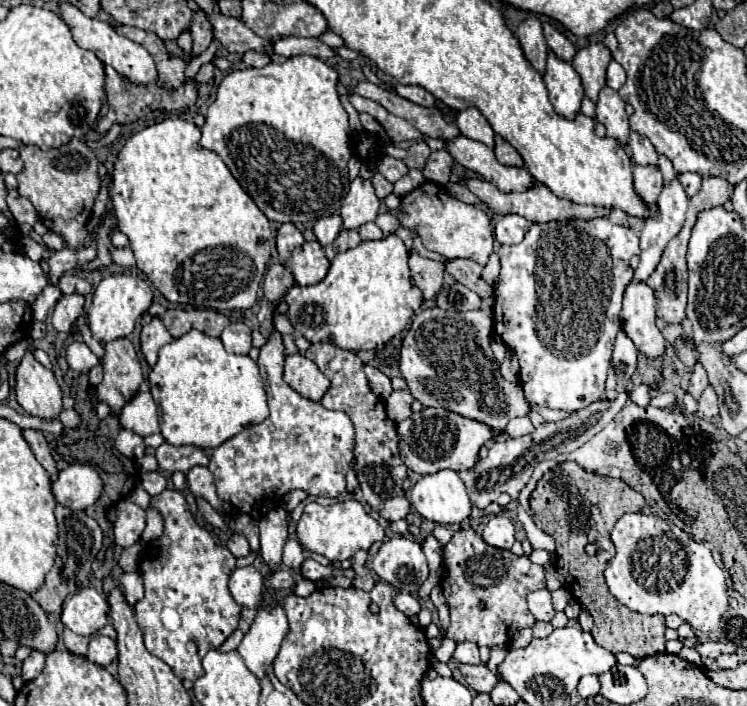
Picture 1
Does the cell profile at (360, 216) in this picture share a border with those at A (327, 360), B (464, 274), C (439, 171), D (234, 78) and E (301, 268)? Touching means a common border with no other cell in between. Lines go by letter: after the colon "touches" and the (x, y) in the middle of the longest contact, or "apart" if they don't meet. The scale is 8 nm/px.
A: apart
B: apart
C: apart
D: touches (343, 197)
E: apart

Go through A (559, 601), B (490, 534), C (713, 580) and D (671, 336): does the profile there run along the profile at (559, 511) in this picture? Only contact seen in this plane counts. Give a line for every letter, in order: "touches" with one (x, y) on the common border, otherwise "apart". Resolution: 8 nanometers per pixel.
A: touches (568, 591)
B: apart
C: touches (611, 558)
D: apart

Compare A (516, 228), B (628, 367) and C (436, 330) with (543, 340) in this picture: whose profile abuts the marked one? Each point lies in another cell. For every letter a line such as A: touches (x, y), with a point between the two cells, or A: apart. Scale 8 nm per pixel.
A: touches (521, 240)
B: touches (610, 363)
C: touches (492, 317)

